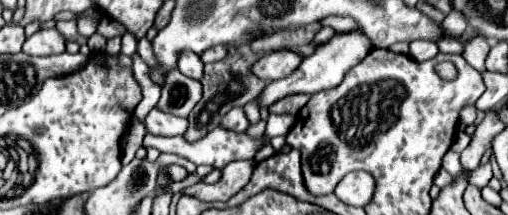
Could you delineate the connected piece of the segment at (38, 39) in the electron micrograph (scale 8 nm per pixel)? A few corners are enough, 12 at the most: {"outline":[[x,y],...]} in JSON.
{"outline":[[43,29],[25,41],[23,51],[39,57],[65,53],[65,37]]}

